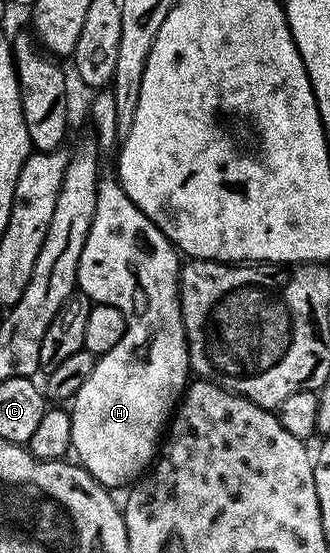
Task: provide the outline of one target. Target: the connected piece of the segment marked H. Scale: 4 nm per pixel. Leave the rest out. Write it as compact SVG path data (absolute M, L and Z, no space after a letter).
M106 173L99 174L98 177L98 196L96 197L96 213L92 217L92 229L88 229L88 241L84 241L84 253L80 253L80 265L78 266L78 286L77 290L85 298L89 299L91 304L103 303L112 305L120 309L126 318L126 328L124 337L120 337L120 342L108 353L98 356L98 363L92 369L92 374L88 376L88 381L80 385L80 389L74 394L72 406L69 408L70 420L72 421L72 441L70 446L77 462L83 467L90 476L107 489L114 487L129 488L131 484L142 478L144 472L155 462L156 456L160 451L160 444L164 439L164 432L178 406L182 402L182 397L186 393L186 388L192 379L190 369L190 354L186 344L186 330L182 320L182 306L178 296L178 272L180 270L180 255L169 237L163 233L148 216L142 212L132 200L127 197L122 188L122 182L118 180L117 174Z

